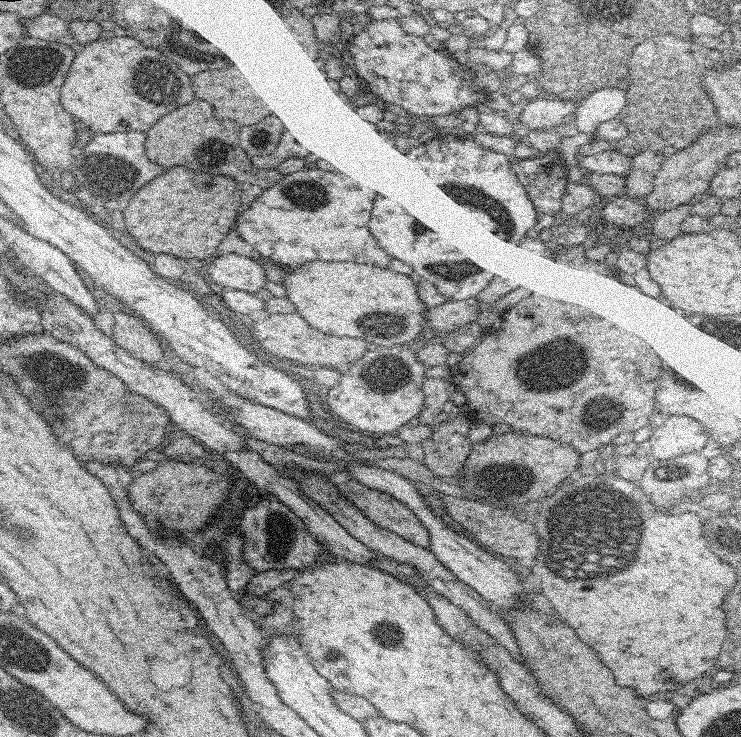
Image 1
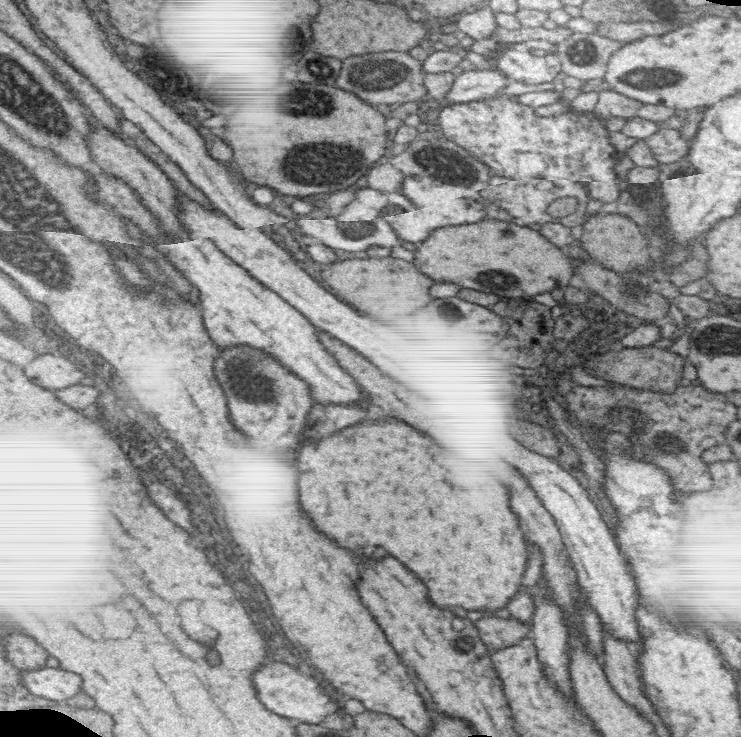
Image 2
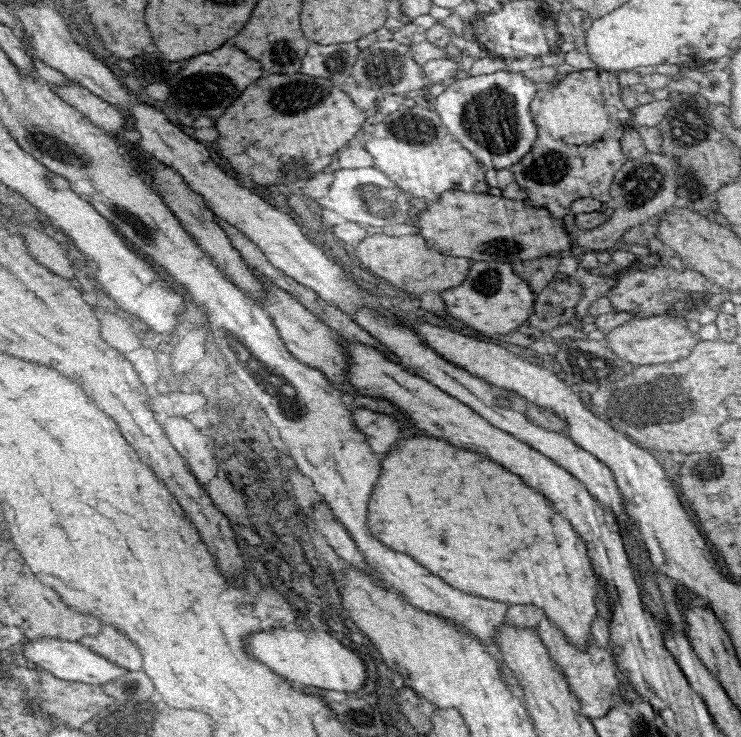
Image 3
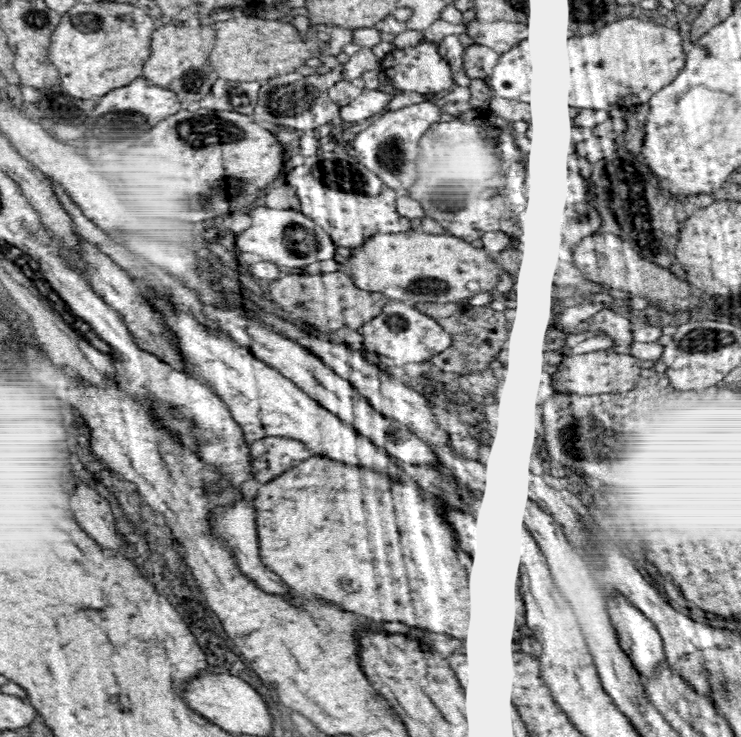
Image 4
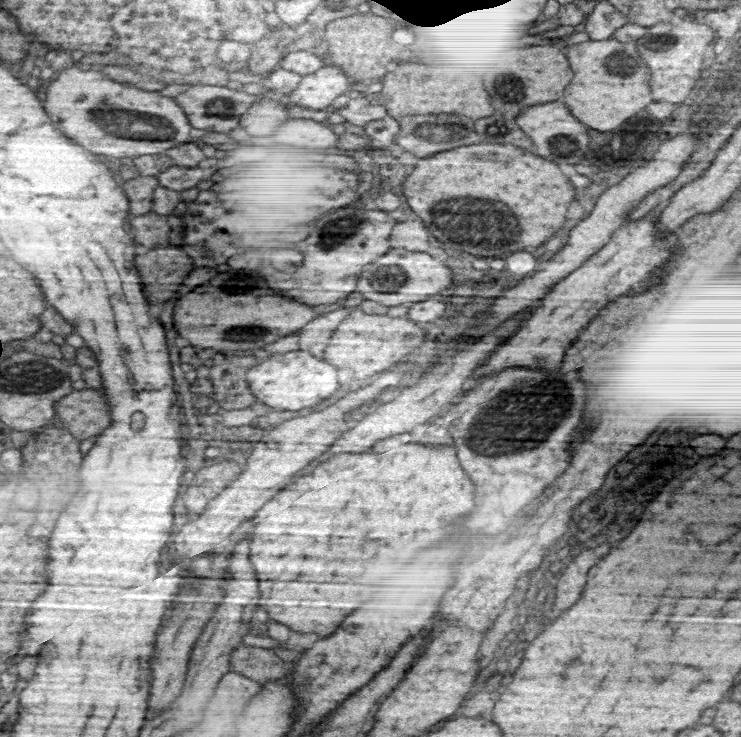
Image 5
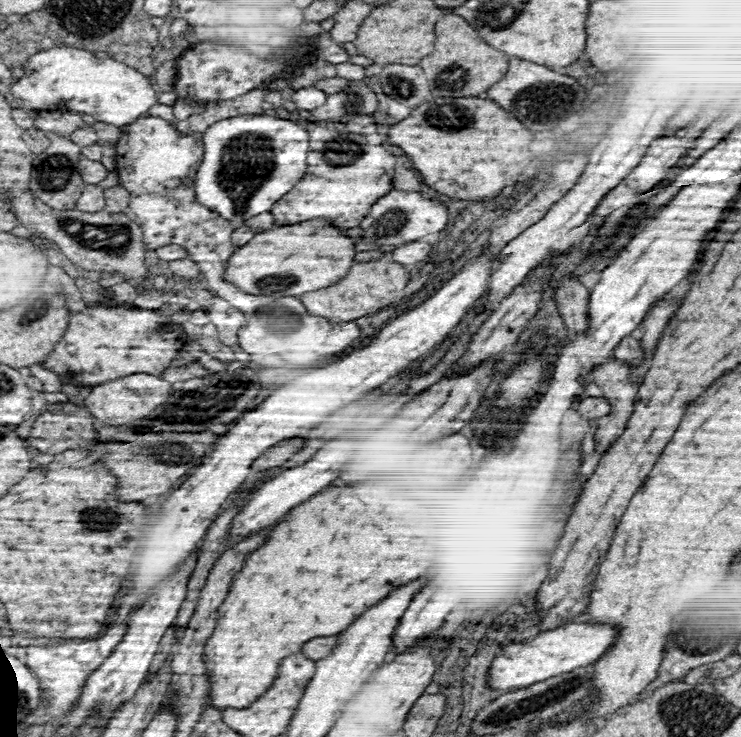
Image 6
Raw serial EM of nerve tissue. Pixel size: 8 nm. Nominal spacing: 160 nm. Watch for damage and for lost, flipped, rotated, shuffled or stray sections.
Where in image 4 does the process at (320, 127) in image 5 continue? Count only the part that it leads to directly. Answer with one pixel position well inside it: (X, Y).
(366, 105)

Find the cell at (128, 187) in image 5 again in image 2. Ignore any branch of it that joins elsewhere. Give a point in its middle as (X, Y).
(669, 146)

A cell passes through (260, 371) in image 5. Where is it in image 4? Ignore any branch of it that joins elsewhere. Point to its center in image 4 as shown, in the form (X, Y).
(399, 332)

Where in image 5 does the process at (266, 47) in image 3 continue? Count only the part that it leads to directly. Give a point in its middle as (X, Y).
(520, 77)

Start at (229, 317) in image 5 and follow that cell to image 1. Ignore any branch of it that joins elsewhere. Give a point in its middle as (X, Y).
(340, 299)

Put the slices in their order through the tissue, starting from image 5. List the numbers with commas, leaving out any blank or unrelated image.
5, 2, 4, 3, 6, 1

